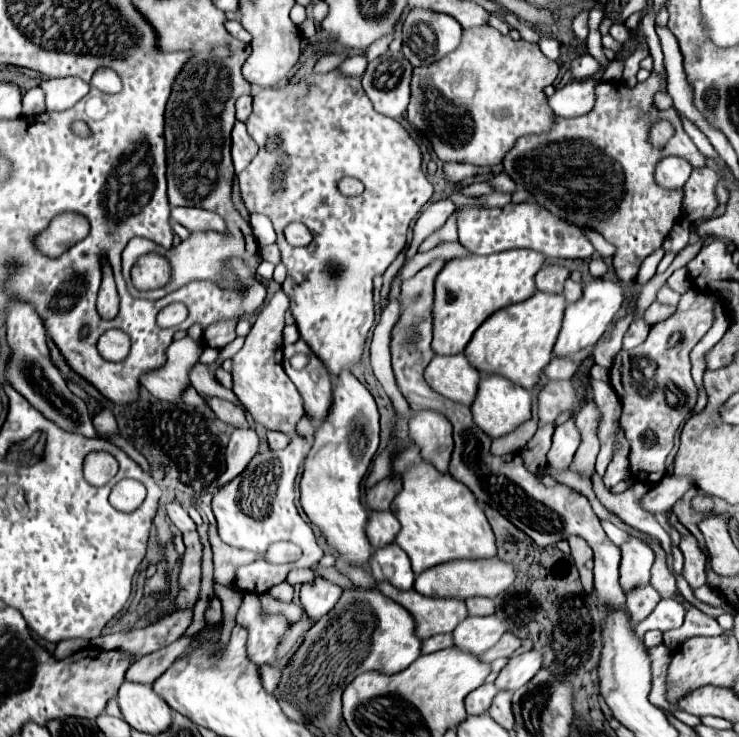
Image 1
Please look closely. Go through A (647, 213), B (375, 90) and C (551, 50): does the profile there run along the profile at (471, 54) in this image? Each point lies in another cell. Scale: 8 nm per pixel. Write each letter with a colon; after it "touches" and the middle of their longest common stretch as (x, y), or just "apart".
A: touches (527, 135)
B: touches (409, 92)
C: touches (545, 55)

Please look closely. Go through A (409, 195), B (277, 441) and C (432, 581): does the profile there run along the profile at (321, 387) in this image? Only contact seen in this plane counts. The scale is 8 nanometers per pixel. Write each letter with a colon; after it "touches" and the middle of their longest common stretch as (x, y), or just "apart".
A: touches (318, 357)
B: apart
C: apart

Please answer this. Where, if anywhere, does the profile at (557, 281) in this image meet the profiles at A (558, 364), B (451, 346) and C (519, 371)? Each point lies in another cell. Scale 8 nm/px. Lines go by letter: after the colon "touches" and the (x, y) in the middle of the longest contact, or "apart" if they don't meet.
A: apart
B: touches (536, 274)
C: touches (548, 292)

